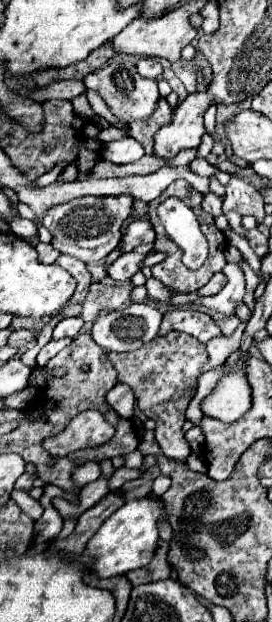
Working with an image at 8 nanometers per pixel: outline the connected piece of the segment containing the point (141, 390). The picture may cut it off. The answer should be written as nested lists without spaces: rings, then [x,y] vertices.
[[[169,331],[167,335],[159,335],[155,341],[143,345],[137,351],[111,353],[109,359],[117,369],[117,379],[133,389],[139,409],[157,423],[155,439],[161,445],[163,453],[171,459],[185,461],[191,449],[183,439],[181,427],[187,421],[185,411],[197,391],[197,379],[201,375],[201,367],[209,361],[205,345],[187,333]]]

